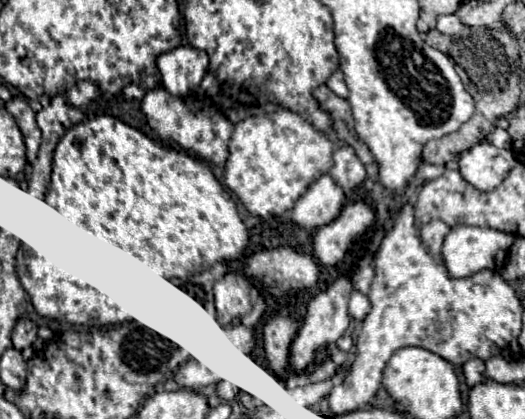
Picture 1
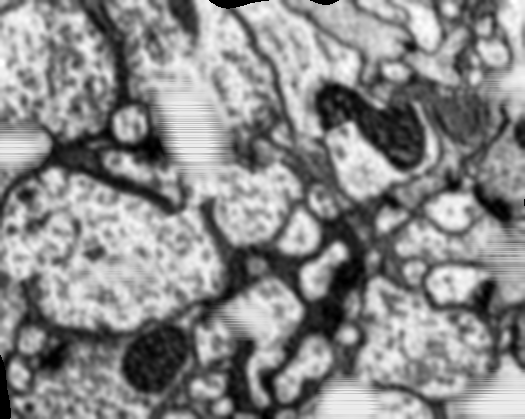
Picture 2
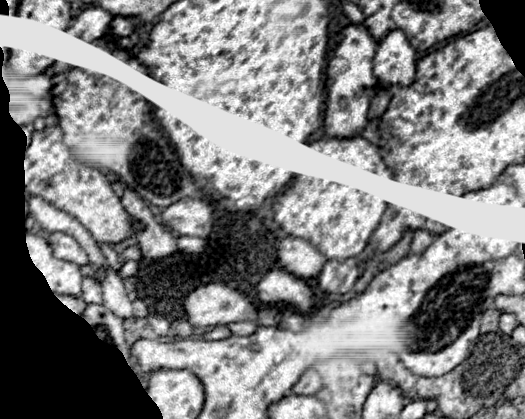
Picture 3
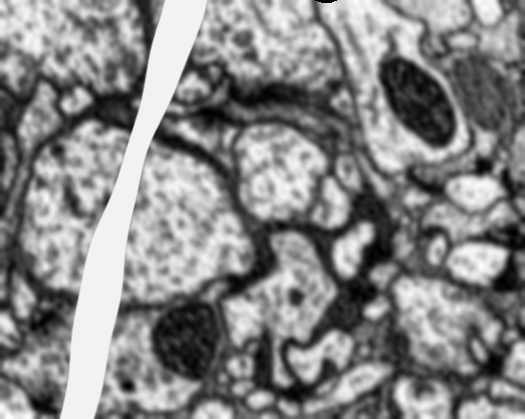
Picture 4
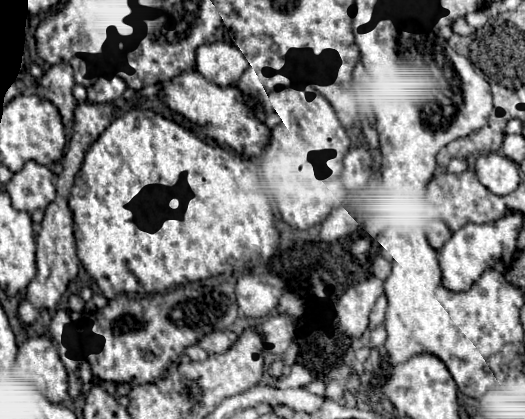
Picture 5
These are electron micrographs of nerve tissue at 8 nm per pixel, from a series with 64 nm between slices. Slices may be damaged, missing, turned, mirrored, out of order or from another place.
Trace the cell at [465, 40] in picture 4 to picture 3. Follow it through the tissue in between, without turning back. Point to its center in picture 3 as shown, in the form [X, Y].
[507, 324]

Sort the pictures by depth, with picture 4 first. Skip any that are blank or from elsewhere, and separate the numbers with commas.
4, 2, 1, 3, 5

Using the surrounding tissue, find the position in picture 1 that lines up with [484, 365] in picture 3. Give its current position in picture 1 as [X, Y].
[479, 63]

